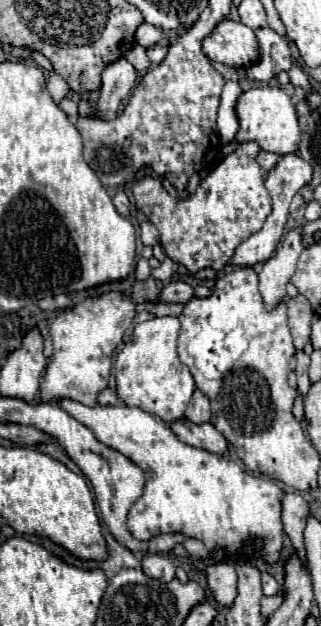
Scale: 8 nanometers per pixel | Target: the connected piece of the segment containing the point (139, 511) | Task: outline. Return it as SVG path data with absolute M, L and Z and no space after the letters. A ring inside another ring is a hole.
M60 399L58 405L66 409L76 421L84 423L88 429L94 431L98 441L104 445L124 453L130 461L134 461L144 473L146 473L146 487L142 497L130 507L126 527L134 537L140 541L150 541L150 537L162 535L162 533L184 533L186 537L200 539L210 551L220 545L226 551L226 557L230 559L234 553L238 553L240 545L252 541L254 537L262 537L264 549L258 551L264 561L276 563L280 557L282 549L282 537L284 537L284 527L282 527L282 487L274 483L272 479L262 479L258 475L248 475L242 471L240 465L232 463L226 455L210 453L192 445L186 445L178 441L178 437L170 431L170 427L162 419L154 419L150 413L138 409L138 407L128 407L128 405L82 405L72 399Z

